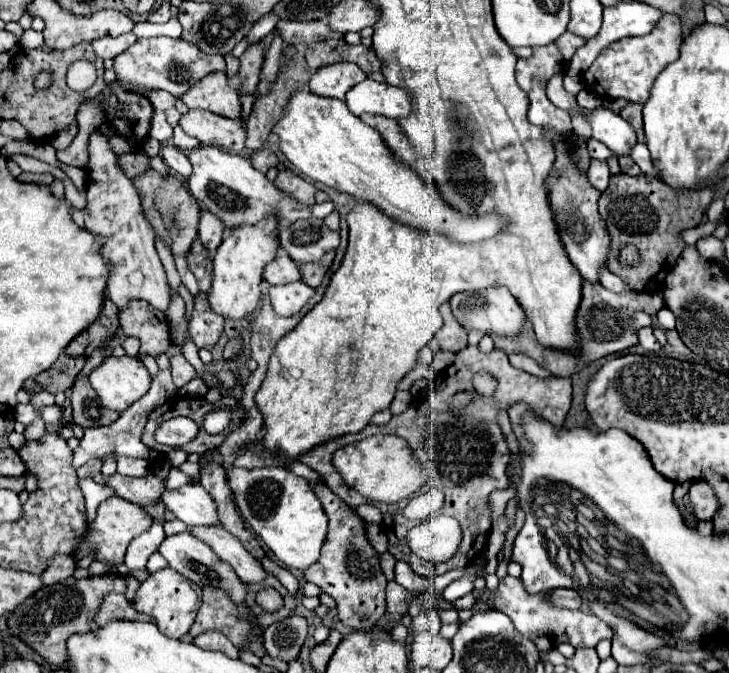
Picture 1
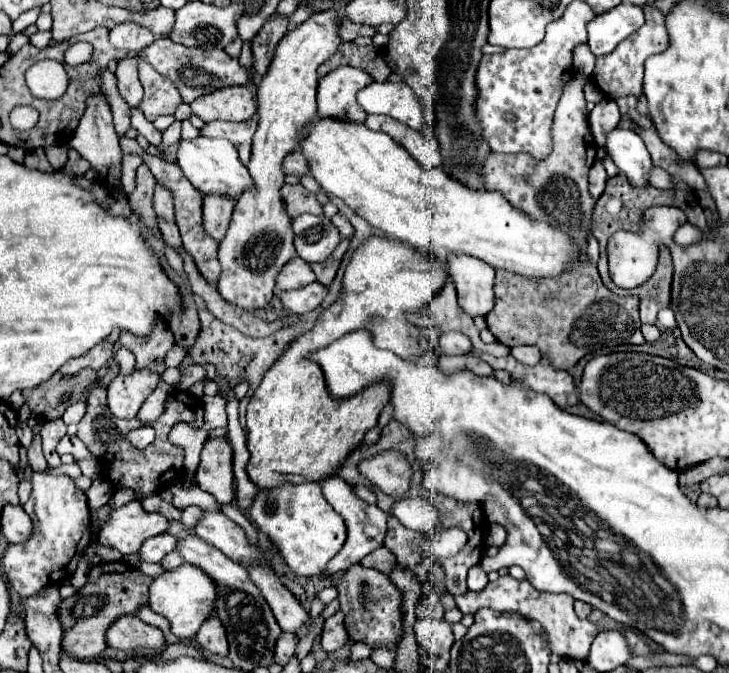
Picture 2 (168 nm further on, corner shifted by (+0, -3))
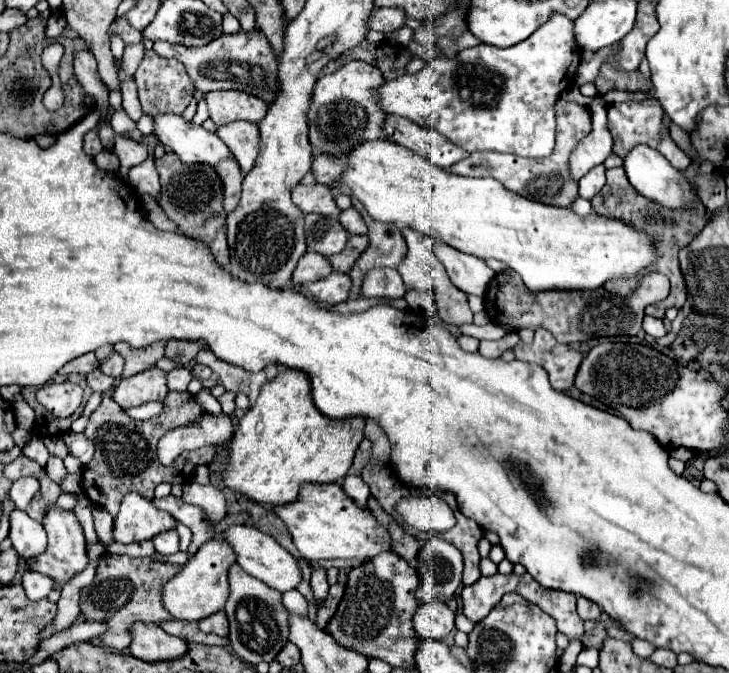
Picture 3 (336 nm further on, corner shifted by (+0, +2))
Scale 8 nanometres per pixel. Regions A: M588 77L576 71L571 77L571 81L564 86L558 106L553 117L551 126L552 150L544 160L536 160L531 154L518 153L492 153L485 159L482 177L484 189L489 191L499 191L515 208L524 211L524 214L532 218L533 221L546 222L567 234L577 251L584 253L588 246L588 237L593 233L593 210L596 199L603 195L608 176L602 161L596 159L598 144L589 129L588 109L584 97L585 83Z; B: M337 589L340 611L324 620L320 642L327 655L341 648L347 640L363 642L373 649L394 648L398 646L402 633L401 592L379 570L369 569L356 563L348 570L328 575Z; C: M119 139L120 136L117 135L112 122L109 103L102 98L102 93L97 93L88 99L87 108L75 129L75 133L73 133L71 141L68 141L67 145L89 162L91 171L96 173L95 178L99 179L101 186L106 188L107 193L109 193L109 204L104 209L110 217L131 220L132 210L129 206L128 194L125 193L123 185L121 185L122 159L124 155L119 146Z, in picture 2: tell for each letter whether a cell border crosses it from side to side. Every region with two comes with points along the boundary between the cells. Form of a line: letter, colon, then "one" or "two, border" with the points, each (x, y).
A: two, border (596, 159), (587, 172), (587, 189), (596, 198)
B: two, border (341, 611), (343, 625), (349, 637)
C: one

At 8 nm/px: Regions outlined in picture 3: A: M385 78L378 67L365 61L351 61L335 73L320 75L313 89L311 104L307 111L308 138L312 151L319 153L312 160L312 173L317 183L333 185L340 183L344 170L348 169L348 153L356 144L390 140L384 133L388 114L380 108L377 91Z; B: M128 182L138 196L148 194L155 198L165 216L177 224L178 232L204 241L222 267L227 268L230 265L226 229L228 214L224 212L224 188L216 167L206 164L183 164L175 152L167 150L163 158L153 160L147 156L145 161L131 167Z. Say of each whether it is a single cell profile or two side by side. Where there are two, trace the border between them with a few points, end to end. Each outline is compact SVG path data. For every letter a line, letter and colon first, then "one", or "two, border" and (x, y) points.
A: two, border (319, 154), (330, 153), (334, 156), (346, 157)
B: two, border (155, 160), (154, 163), (159, 182), (159, 192), (156, 199)

